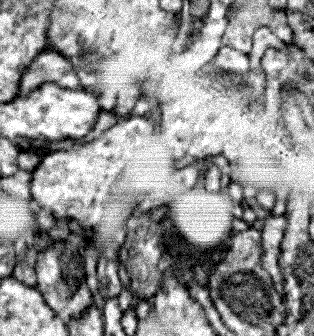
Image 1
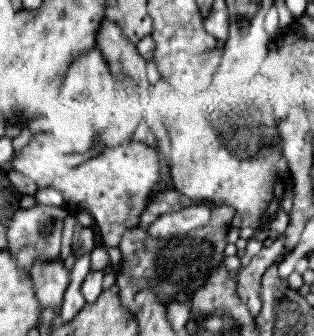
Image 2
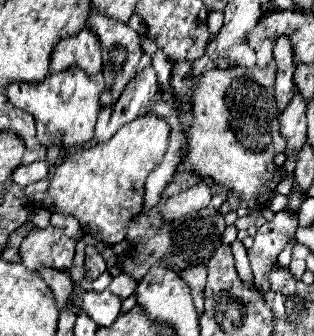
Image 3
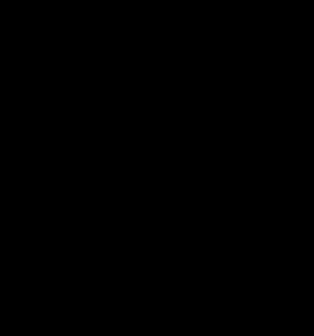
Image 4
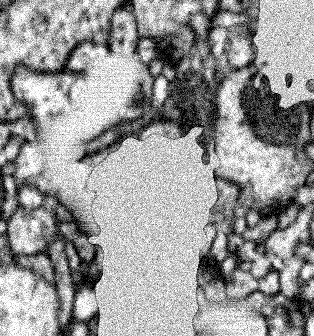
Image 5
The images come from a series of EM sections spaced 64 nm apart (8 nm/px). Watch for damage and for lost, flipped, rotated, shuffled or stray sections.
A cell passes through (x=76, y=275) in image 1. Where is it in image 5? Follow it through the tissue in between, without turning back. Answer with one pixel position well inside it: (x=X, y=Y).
(x=32, y=231)

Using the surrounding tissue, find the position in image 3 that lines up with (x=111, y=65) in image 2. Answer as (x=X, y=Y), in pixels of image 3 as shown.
(x=98, y=38)

